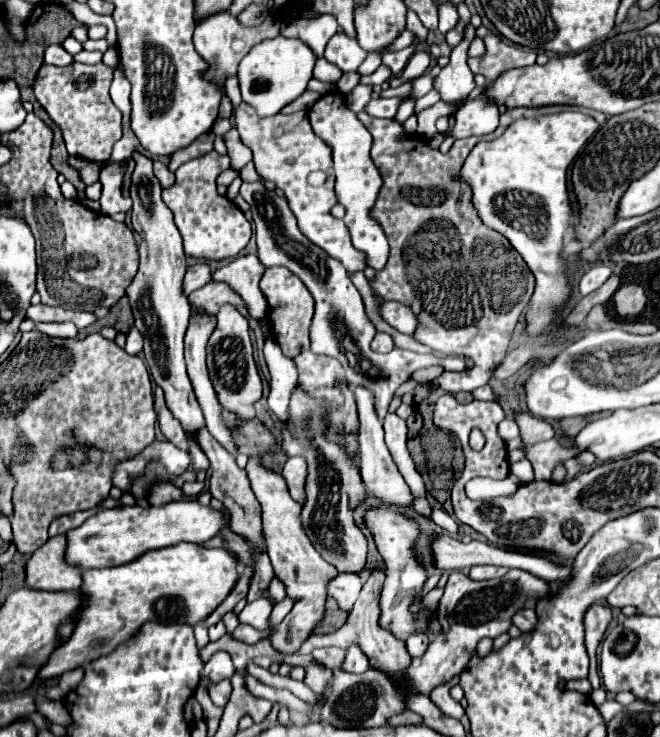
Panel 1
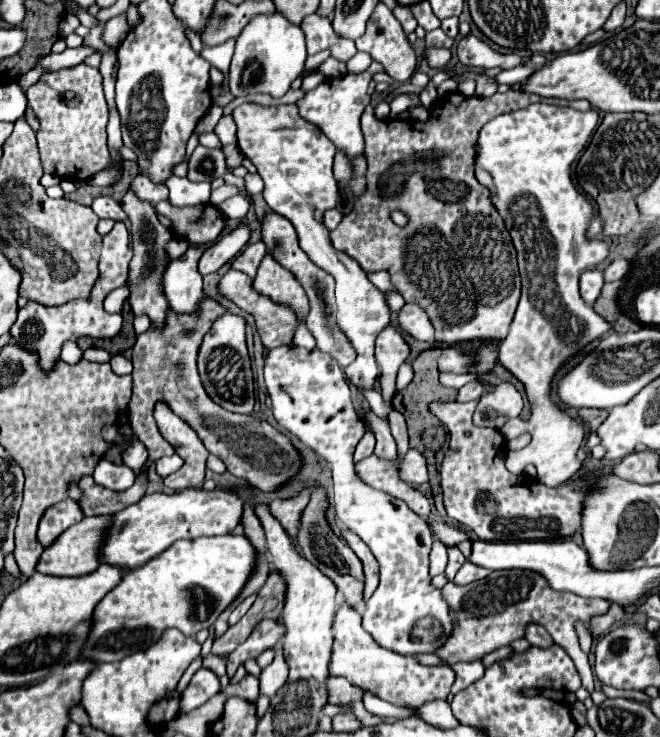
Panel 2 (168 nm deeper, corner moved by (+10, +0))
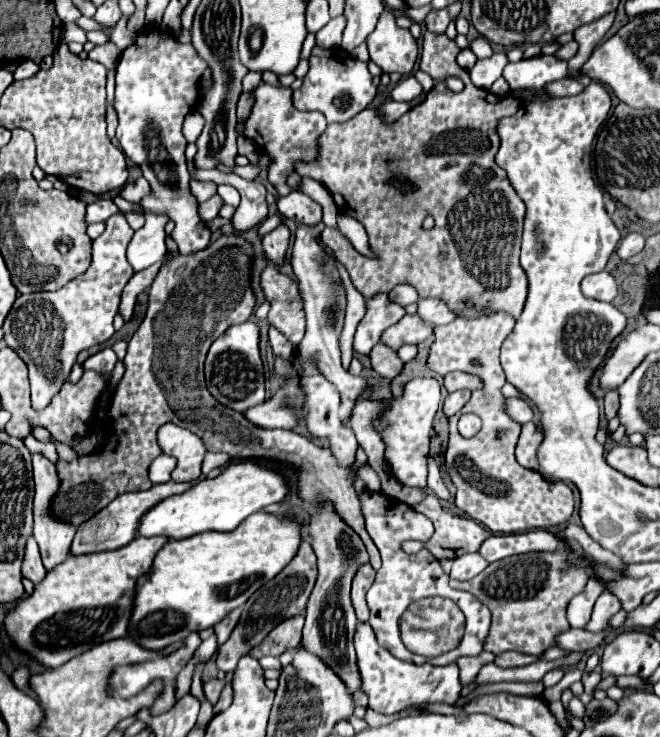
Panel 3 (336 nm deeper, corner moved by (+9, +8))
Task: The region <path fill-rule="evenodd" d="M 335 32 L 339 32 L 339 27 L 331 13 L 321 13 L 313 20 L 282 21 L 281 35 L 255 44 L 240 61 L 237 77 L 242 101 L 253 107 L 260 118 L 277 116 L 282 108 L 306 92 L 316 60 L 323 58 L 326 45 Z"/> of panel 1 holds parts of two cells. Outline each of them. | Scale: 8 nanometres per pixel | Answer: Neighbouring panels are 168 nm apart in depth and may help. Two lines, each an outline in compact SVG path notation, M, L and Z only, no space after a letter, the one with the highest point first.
M321 13L319 18L313 20L293 19L281 23L281 33L304 42L317 59L323 58L326 45L335 32L339 32L339 27L331 13Z
M284 34L255 44L242 58L237 77L242 101L253 107L260 118L277 116L282 108L297 100L307 90L313 77L317 56L301 40Z

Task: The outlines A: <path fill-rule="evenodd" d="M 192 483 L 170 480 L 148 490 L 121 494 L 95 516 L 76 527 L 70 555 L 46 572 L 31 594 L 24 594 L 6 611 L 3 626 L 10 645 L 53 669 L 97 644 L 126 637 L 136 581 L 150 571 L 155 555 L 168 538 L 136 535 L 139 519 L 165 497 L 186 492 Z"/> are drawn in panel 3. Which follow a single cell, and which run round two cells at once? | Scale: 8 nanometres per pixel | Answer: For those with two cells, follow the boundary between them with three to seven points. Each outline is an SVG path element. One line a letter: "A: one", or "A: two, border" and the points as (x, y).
A: two, border (136, 535), (125, 545), (117, 549), (70, 555)

